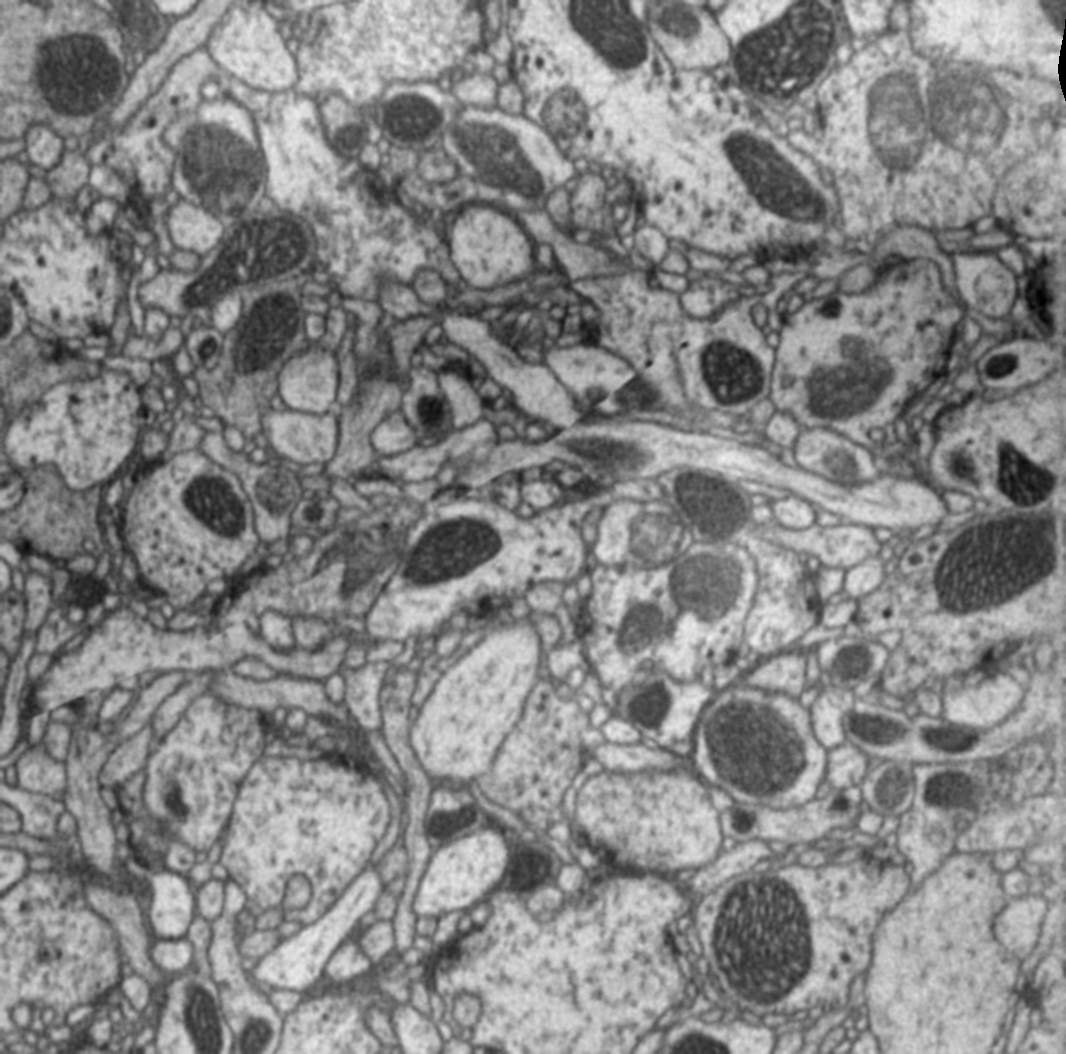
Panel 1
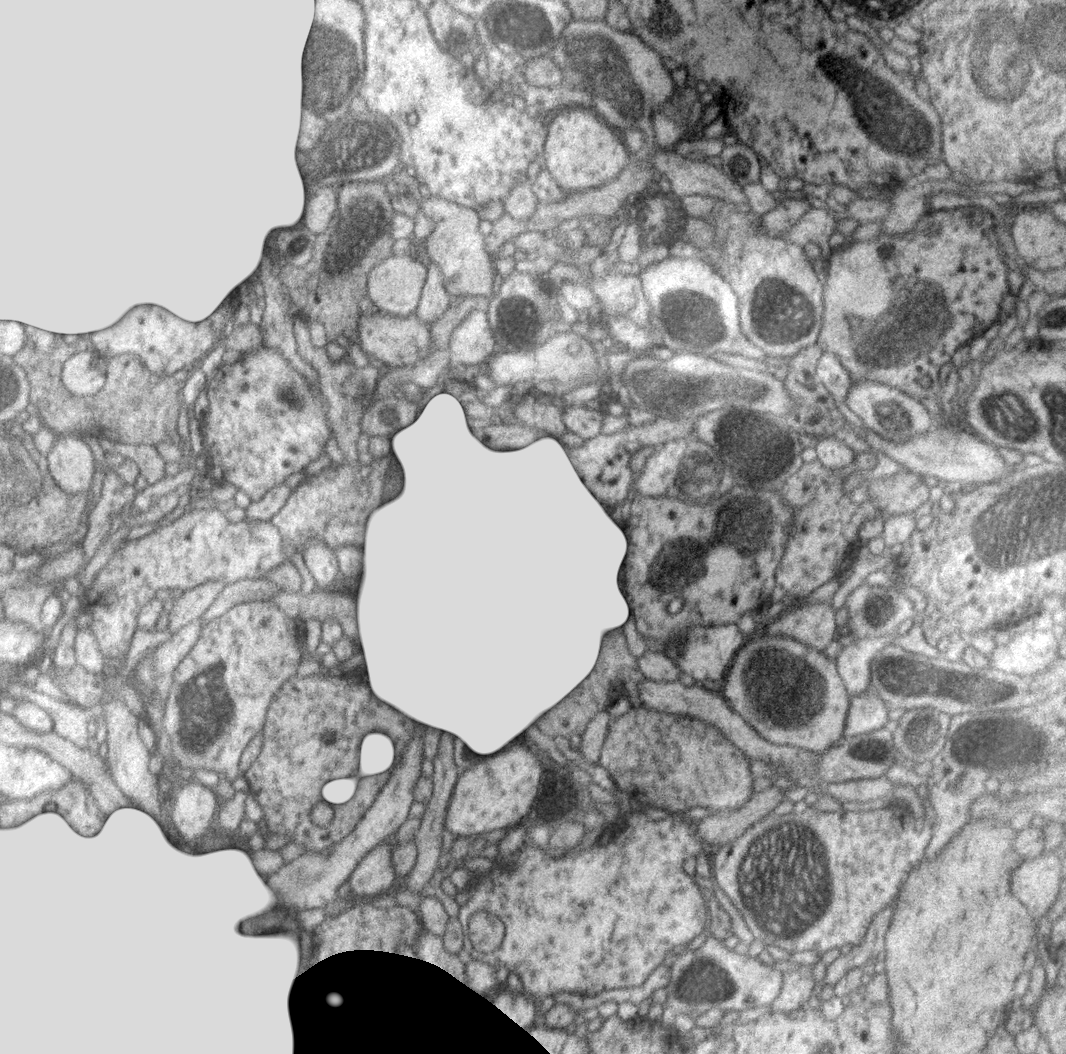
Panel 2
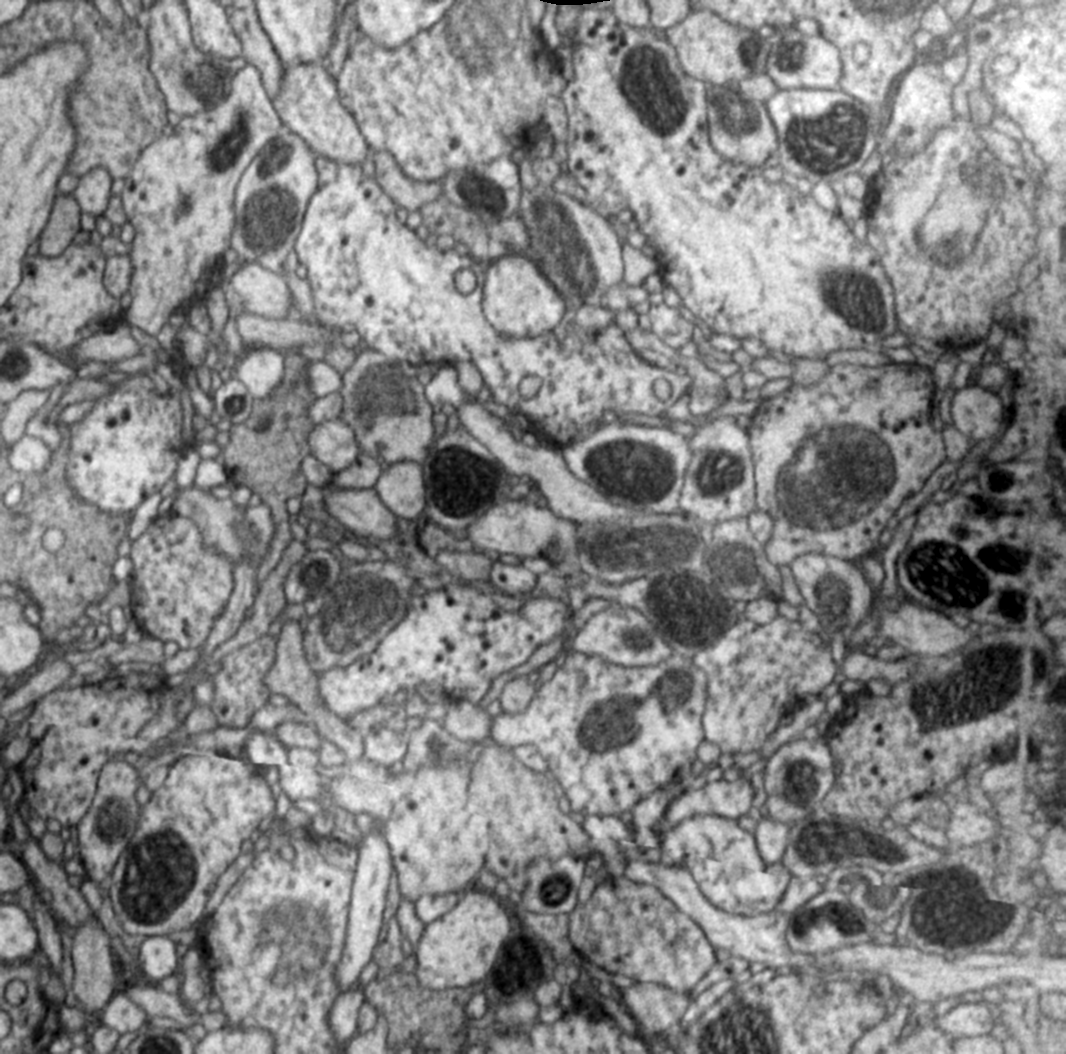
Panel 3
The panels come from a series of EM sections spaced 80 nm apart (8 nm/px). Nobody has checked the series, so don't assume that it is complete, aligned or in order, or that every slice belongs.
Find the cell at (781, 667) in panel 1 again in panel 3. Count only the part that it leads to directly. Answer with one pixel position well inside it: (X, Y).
(732, 798)

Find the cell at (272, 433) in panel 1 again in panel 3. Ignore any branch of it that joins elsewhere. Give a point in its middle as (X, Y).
(361, 511)

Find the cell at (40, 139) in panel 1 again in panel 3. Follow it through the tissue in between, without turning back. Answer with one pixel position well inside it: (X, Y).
(94, 192)

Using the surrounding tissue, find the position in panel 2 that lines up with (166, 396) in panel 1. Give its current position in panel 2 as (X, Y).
(250, 287)

